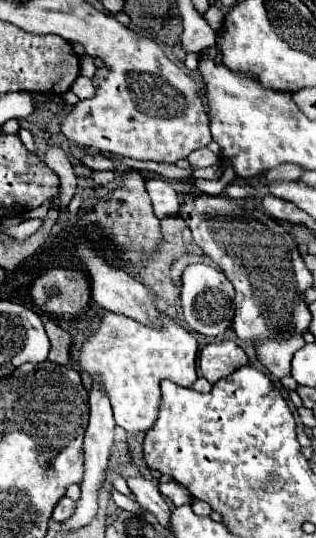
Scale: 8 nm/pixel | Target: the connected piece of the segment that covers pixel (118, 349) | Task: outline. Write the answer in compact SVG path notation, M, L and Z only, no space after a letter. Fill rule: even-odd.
M107 312L99 330L83 344L79 354L81 368L101 380L101 388L109 394L117 426L127 432L147 432L159 414L161 380L191 386L197 380L197 340L179 322L169 320L165 330L155 330L129 320L121 314Z

